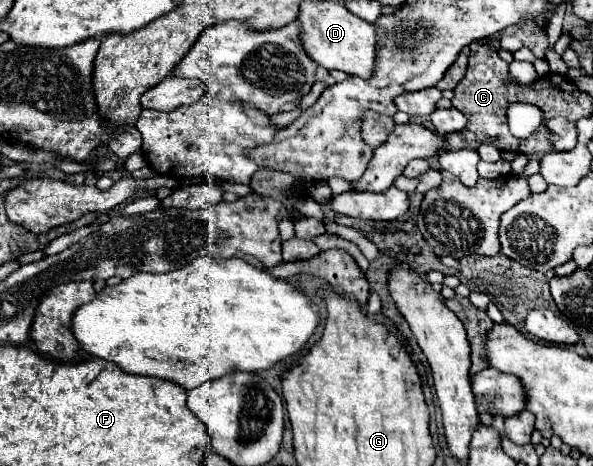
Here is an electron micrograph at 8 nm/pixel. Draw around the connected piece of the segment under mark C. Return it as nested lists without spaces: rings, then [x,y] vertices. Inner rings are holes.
[[[475,45],[469,55],[469,69],[465,79],[455,87],[455,97],[453,97],[453,107],[465,113],[467,125],[475,125],[479,133],[487,133],[487,137],[495,137],[495,147],[499,149],[511,149],[511,151],[521,151],[521,153],[537,153],[537,151],[551,151],[549,145],[549,133],[545,127],[541,127],[541,135],[535,135],[531,139],[513,139],[507,127],[507,107],[517,101],[517,87],[523,85],[505,85],[503,79],[507,77],[509,65],[497,55],[495,49],[489,45]]]

